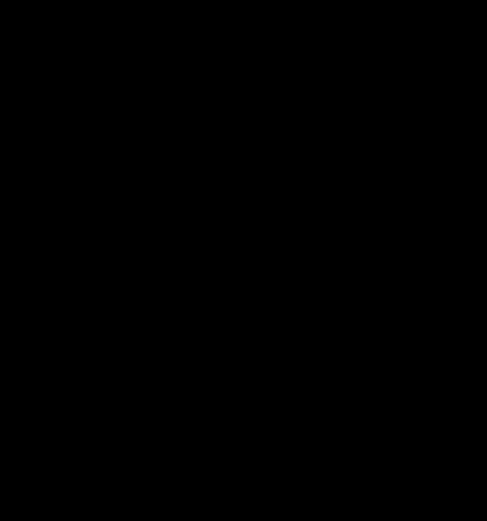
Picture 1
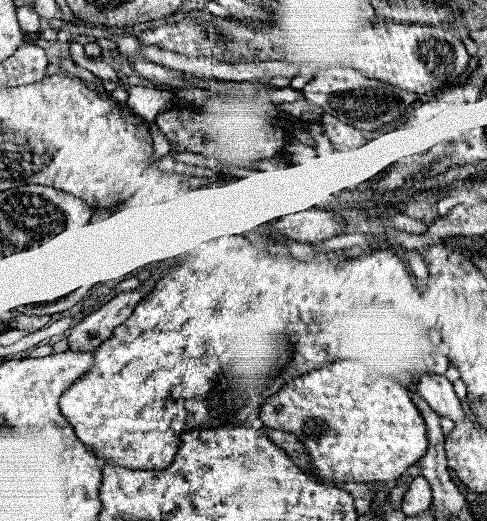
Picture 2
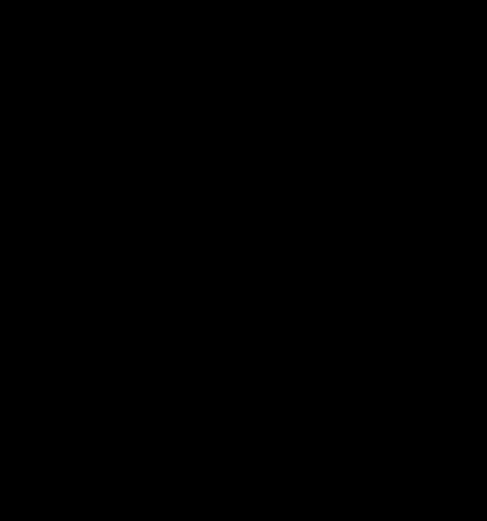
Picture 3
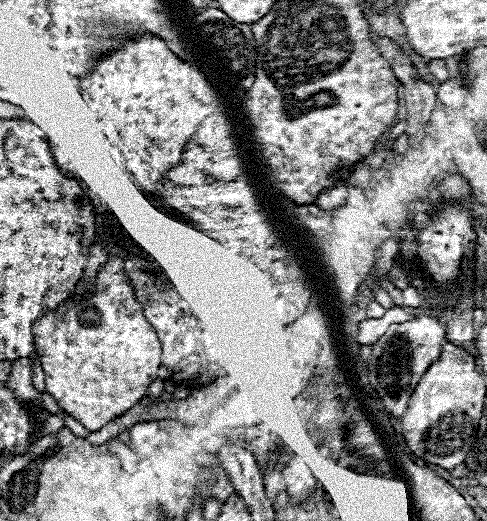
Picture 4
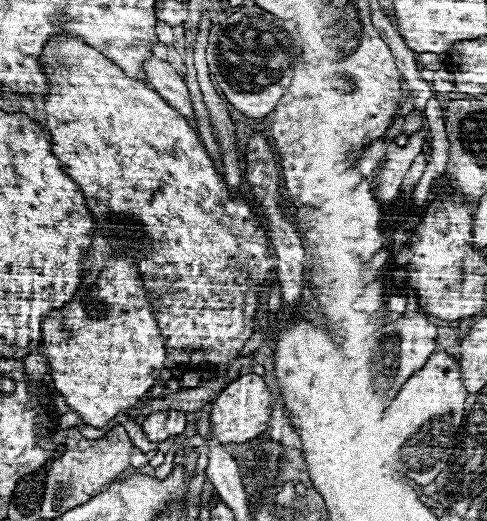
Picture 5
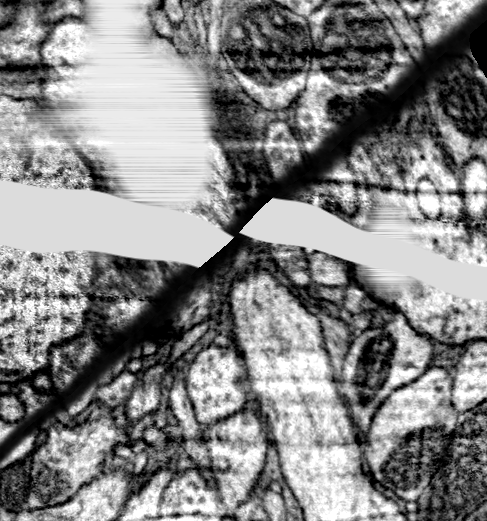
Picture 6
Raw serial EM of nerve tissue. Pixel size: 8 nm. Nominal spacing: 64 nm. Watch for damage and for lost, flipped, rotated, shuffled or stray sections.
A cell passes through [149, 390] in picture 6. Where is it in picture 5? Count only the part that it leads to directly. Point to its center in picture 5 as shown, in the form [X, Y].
[159, 427]

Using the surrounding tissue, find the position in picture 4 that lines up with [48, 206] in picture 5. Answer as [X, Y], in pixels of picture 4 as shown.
[47, 204]

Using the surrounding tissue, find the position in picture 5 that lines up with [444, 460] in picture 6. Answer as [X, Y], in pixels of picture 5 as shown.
[457, 443]

